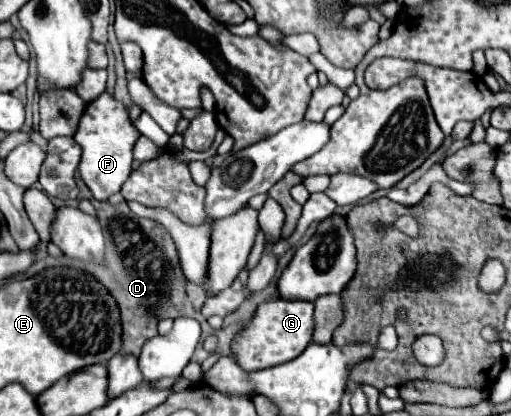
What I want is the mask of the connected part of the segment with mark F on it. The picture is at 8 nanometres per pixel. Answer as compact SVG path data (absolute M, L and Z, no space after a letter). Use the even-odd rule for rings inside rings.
M103 93L95 101L91 101L79 121L79 129L73 139L81 145L83 155L79 163L79 173L85 185L91 189L93 197L103 201L121 189L121 185L131 175L133 163L133 145L139 139L139 131L133 127L127 109L109 93Z

